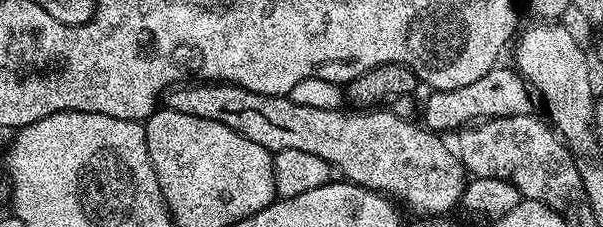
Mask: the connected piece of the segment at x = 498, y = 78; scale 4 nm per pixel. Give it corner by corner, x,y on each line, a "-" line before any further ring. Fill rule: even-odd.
495,65
480,81
472,81
472,85
464,85
451,91
430,91
427,94
426,108
421,108
420,119
429,130
435,133
457,132
459,129
483,119
499,119
509,115
530,115
531,92
528,84
513,66

